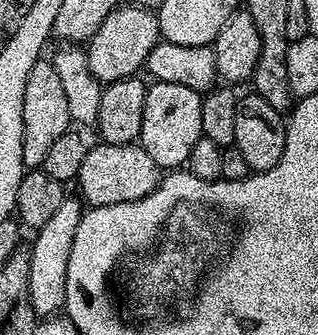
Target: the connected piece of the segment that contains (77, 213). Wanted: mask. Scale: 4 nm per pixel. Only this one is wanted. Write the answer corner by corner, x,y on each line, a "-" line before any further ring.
67,197
56,209
56,214
43,227
37,228
34,245
29,246
31,273
28,277
30,303
38,317
54,317
63,310
66,302
66,278
69,258
72,257
72,243
76,241
76,231
84,214
81,198

